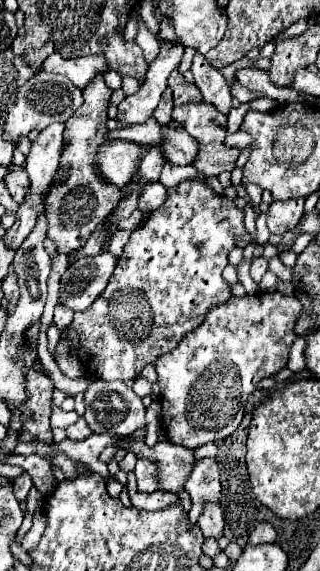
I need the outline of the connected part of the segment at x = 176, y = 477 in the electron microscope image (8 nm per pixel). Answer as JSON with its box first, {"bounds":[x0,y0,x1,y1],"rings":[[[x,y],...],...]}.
{"bounds":[118,439,194,493],"rings":[[[120,439],[118,447],[132,451],[138,459],[148,459],[158,465],[158,487],[164,491],[178,493],[184,487],[184,479],[188,479],[188,471],[192,471],[194,451],[188,451],[180,445],[172,445],[168,441],[158,441],[154,447],[148,447],[144,441]]]}

